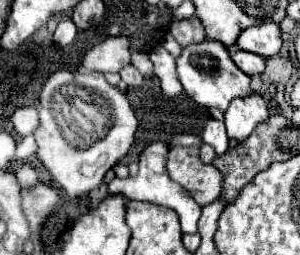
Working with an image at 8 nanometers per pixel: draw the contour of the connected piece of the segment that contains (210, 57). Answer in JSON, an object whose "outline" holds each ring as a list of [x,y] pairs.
{"outline":[[[203,41],[191,47],[185,47],[181,57],[177,59],[177,75],[185,89],[185,93],[201,107],[217,107],[221,111],[227,111],[229,103],[237,97],[253,95],[251,89],[251,77],[247,77],[239,67],[235,67],[231,53],[223,43],[215,41]]]}

